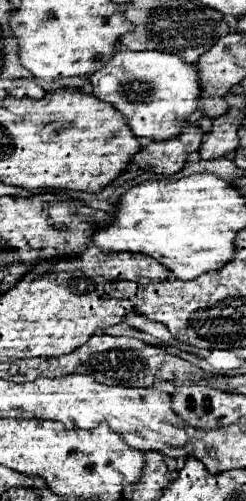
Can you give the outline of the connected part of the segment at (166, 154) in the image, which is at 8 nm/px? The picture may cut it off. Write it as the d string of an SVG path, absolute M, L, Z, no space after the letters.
M193 124L173 140L151 142L149 146L145 146L141 152L135 154L133 166L145 172L155 172L165 176L177 174L183 170L189 154L199 150L201 138L203 138L203 130L197 124Z

